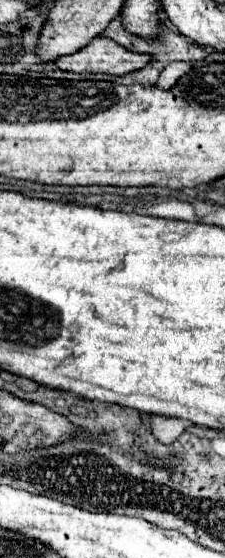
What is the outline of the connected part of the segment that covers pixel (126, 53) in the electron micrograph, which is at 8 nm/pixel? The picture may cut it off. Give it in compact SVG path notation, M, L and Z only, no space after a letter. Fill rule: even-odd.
M96 37L86 47L72 55L64 55L56 61L56 65L64 71L76 73L110 73L110 75L126 75L130 71L138 71L146 67L152 55L134 53L120 43L114 43L108 37Z

